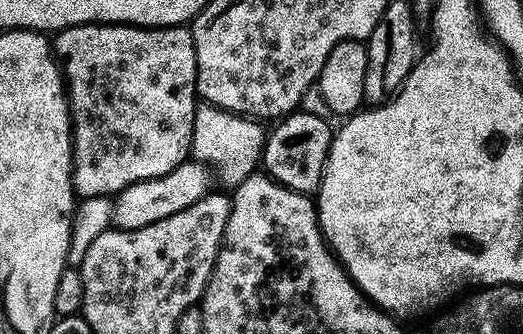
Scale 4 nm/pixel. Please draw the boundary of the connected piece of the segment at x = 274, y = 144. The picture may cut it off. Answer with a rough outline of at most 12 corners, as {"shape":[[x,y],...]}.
{"shape":[[296,111],[268,132],[262,170],[318,194],[333,125]]}

